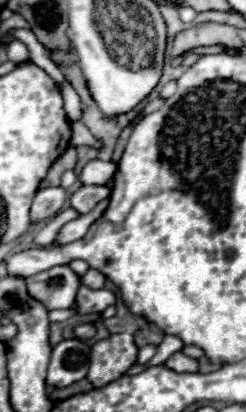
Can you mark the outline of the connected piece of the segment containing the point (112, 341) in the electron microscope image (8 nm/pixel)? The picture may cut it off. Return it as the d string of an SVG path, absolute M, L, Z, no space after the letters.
M131 334L109 336L93 346L87 380L95 388L103 388L105 384L125 374L135 364L135 358L137 358L137 346Z

